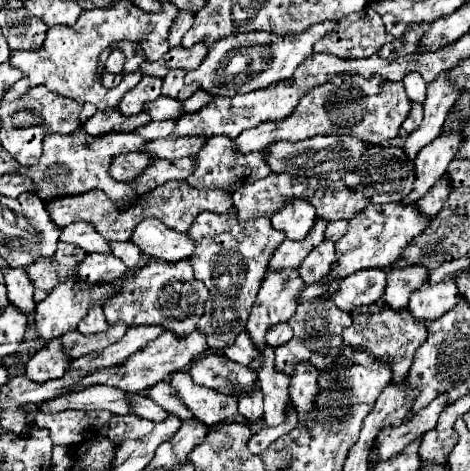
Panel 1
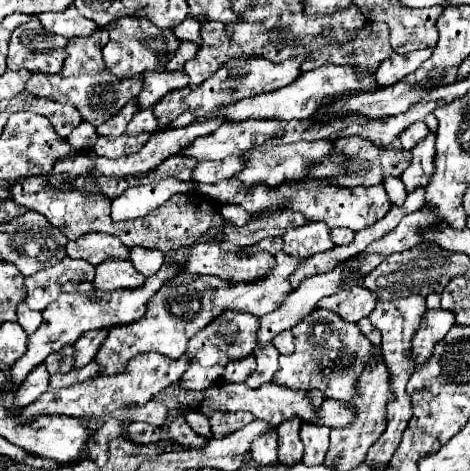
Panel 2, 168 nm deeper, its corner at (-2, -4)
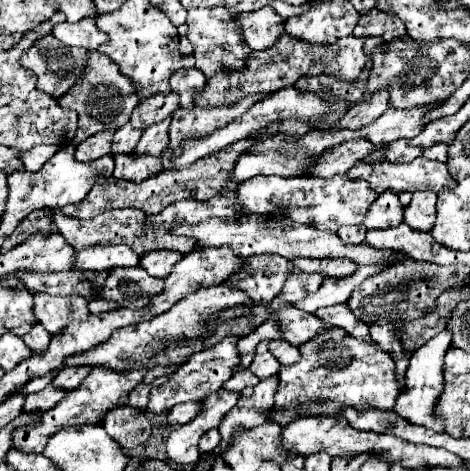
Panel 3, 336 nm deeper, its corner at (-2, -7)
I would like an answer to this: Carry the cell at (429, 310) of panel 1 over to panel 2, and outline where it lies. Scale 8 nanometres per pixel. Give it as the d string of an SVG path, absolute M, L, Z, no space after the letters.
M428 309L424 313L424 321L420 323L416 337L412 339L412 353L420 365L432 355L434 345L444 339L444 333L448 333L452 325L454 317L452 313L448 313L448 309Z

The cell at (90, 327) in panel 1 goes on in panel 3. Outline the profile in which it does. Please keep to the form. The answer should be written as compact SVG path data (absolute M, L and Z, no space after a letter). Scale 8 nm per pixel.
M64 368L58 372L58 376L52 380L52 384L56 384L56 388L74 390L88 376L88 372L90 372L90 368Z

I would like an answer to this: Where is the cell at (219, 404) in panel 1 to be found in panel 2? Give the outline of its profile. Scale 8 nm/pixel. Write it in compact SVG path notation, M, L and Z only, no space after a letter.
M210 413L210 427L212 427L212 435L216 437L222 437L222 435L228 435L232 431L236 431L238 427L250 423L254 417L252 413Z

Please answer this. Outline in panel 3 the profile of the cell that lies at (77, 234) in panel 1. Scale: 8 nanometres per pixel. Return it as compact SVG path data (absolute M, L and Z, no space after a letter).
M92 246L76 252L76 268L80 270L110 270L110 268L130 268L138 266L140 256L132 248L118 246Z

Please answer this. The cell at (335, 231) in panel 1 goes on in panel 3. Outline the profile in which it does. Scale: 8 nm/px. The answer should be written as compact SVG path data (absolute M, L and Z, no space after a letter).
M358 224L358 226L344 226L338 230L338 236L344 244L362 244L364 236L366 236L366 226Z

